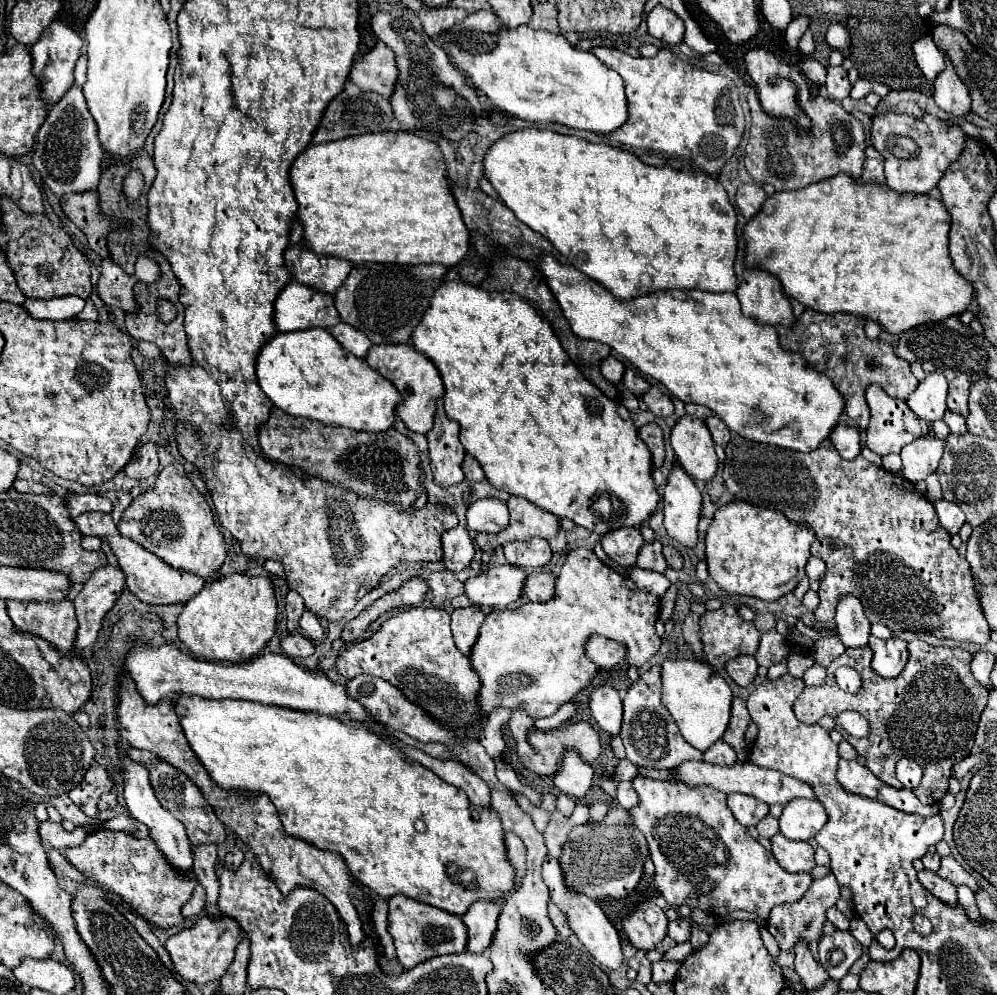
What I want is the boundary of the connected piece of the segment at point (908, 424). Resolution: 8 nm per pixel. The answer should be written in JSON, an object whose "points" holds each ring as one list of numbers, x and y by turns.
{"points":[[870,385,866,391,866,399,870,405,870,425,866,429,866,447,878,455,888,453,900,453,904,445,912,443,912,439,920,439,920,435,930,433,930,425,922,419,916,419,916,415,906,407,906,401,888,397,880,385]]}

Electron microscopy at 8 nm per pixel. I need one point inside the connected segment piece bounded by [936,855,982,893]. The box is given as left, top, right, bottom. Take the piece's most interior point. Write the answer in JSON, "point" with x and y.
{"point":[949,869]}

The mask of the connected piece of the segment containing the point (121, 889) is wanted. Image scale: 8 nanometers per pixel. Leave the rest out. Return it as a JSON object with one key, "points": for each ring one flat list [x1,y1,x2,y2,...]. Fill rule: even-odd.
{"points":[[110,829,94,831,78,847,66,847,64,857,80,873,90,877,104,889,112,891,140,917,144,917,148,923,160,929,182,925,184,917,180,909,190,899,194,887,198,885,194,877,180,879,148,837,136,839,124,831,110,831]]}

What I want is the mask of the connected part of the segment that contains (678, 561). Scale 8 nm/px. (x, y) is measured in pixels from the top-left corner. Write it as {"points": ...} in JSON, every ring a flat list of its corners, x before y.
{"points":[[664,547,664,557,666,557,666,563,668,563,668,567,672,567,674,571,680,571,682,569,682,563,684,563,684,559,682,559,682,555,680,555,680,551,678,549,674,549,674,547]]}

